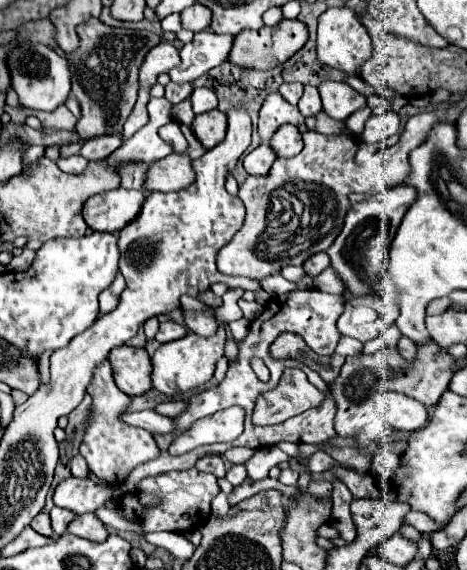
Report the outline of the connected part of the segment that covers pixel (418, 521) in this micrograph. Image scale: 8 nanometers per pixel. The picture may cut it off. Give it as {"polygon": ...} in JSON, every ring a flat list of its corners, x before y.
{"polygon":[[416,510,408,512,408,516,404,518,404,522,412,524,412,526,414,526,418,532,422,532,422,534,430,534,430,532,442,530,442,524,438,524,436,520,432,520,428,514,424,514,424,512,416,512]]}

